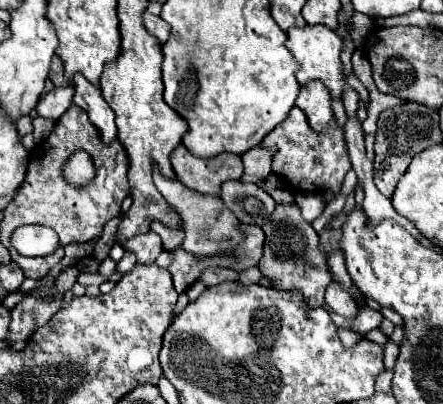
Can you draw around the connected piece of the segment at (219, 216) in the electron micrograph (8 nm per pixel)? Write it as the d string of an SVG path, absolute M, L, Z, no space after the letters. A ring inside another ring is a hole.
M153 164L153 182L159 194L169 202L169 206L181 218L183 232L185 232L183 248L187 252L197 256L211 256L221 250L231 250L243 240L243 234L239 234L239 220L235 218L235 214L231 214L231 210L221 202L219 196L205 196L183 186L179 180L165 178L163 174L159 174L159 168L155 164Z

